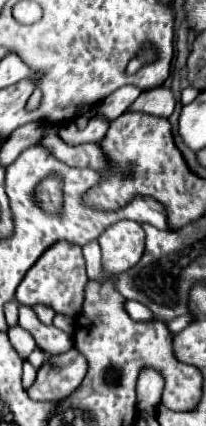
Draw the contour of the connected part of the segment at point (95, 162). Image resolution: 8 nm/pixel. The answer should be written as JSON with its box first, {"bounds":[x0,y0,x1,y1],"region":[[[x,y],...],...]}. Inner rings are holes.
{"bounds":[42,126,106,172],"region":[[[46,126],[46,136],[42,140],[42,146],[50,148],[58,158],[62,158],[70,166],[88,166],[96,172],[106,170],[106,158],[102,156],[102,150],[98,144],[78,144],[68,146],[56,136],[56,126]]]}

